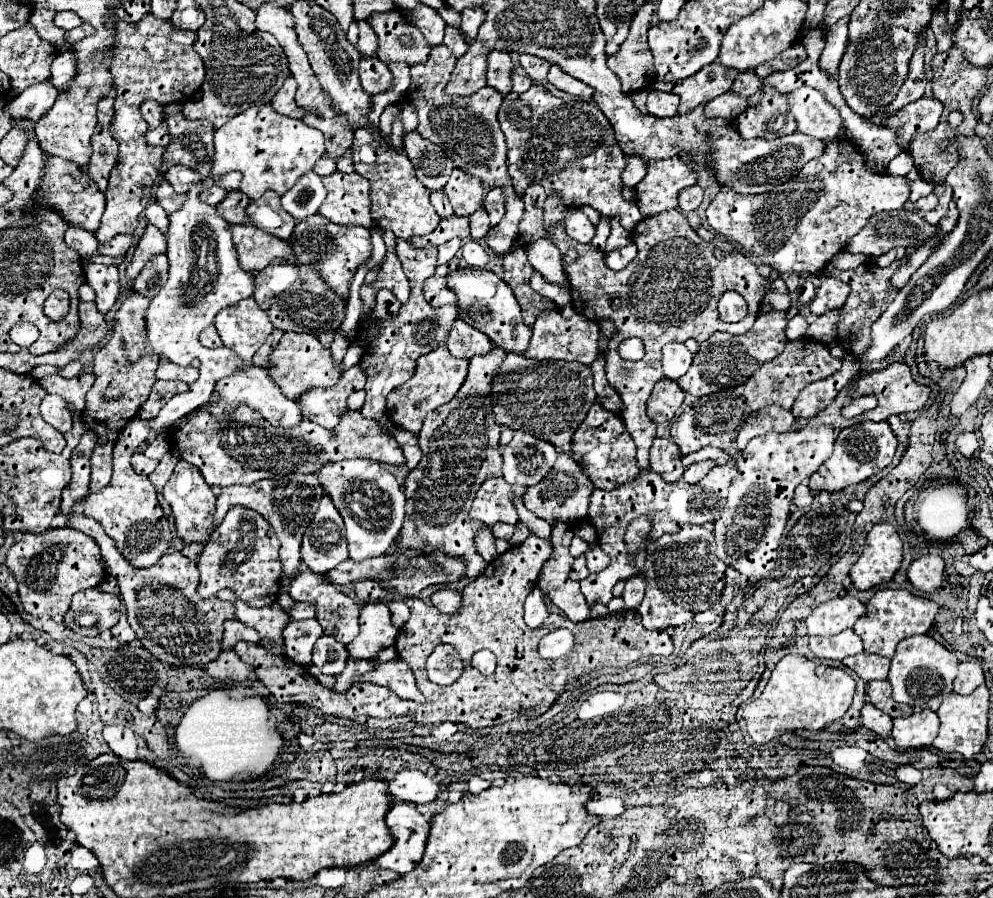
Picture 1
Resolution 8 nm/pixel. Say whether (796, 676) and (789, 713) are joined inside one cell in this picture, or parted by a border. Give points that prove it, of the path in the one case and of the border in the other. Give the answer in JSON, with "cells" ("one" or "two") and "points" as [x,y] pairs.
{"cells":"one","points":[[792,694]]}

